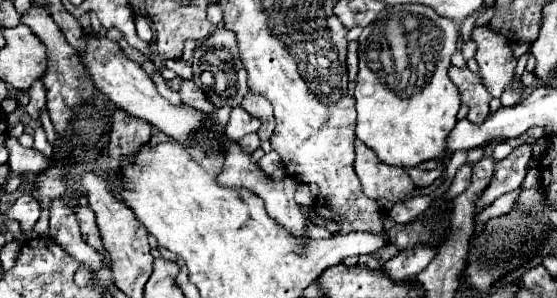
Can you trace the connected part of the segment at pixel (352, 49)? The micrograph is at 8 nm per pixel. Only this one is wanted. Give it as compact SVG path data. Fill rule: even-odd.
M349 42L349 46L347 46L347 68L349 68L349 82L355 82L355 76L357 76L357 42Z

